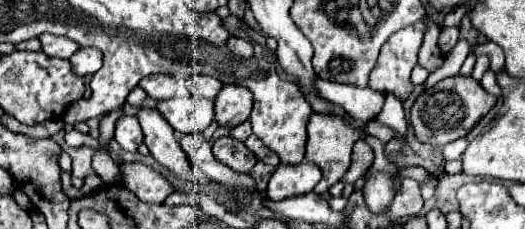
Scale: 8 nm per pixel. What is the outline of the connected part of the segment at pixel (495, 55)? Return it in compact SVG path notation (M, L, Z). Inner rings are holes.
M490 41L490 43L486 43L486 45L476 45L474 55L476 55L476 57L480 57L480 55L488 55L490 61L492 61L494 73L504 71L504 53L502 53L502 49L500 49L496 43Z

